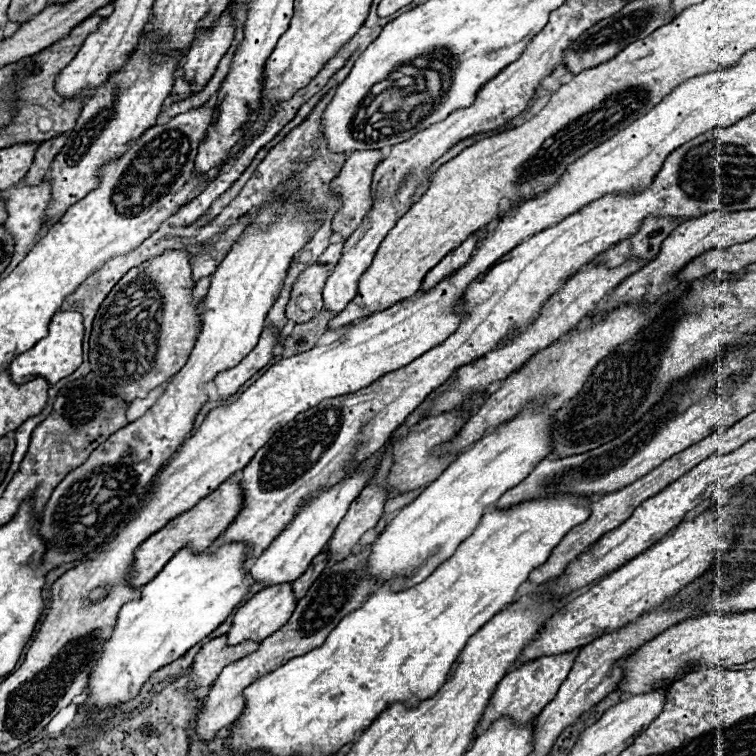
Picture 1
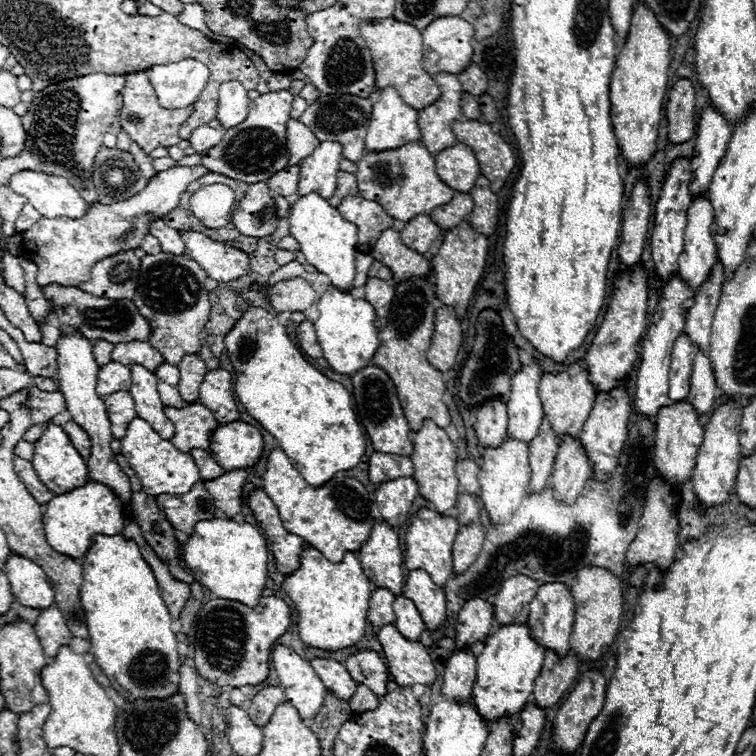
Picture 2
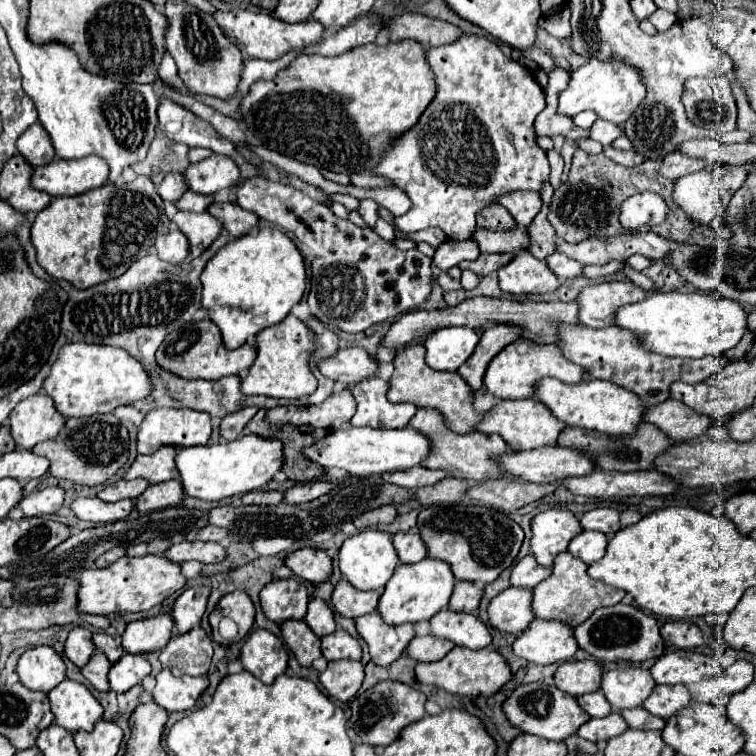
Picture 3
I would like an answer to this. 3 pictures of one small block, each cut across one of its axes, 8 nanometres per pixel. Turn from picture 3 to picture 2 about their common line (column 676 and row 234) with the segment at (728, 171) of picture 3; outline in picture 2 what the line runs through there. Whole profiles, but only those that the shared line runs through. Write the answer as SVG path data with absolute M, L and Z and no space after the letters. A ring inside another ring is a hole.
M184 230L180 232L180 236L184 240L186 254L196 260L210 278L218 282L230 282L248 274L250 264L246 252L234 246L226 246L194 230Z

